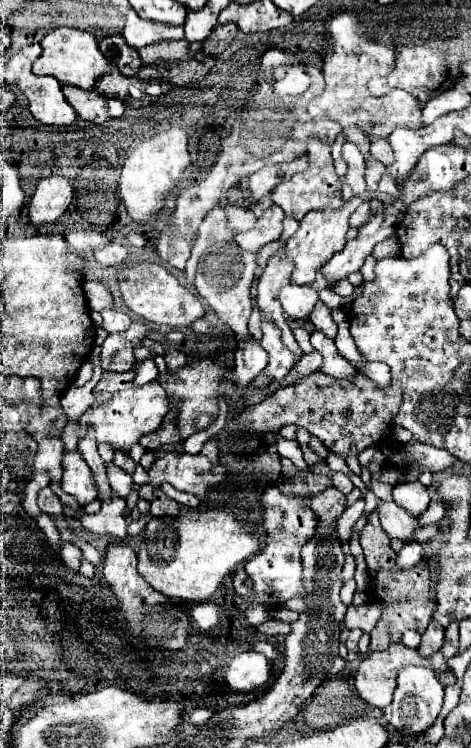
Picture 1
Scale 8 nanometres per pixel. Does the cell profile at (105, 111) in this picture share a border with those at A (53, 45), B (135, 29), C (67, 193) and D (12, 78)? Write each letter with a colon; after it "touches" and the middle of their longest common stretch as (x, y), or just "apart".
A: touches (78, 87)
B: apart
C: apart
D: touches (69, 102)

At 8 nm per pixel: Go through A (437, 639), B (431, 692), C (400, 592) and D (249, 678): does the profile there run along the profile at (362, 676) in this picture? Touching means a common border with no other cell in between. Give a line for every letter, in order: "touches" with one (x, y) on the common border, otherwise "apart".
A: touches (427, 656)
B: touches (397, 674)
C: touches (386, 647)
D: apart

